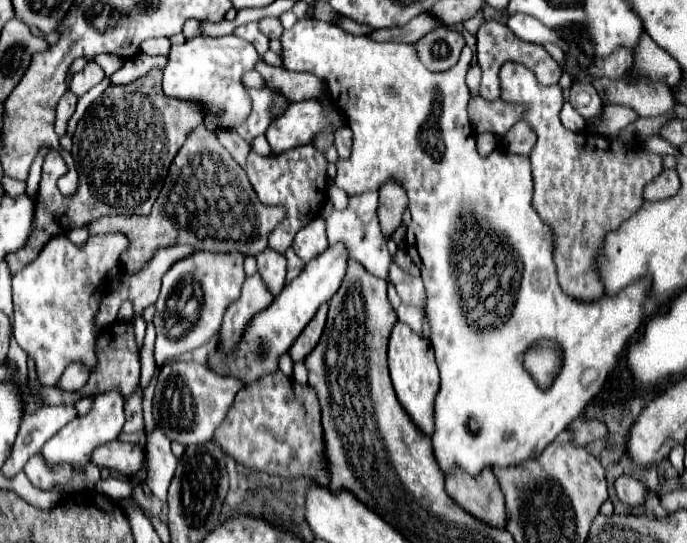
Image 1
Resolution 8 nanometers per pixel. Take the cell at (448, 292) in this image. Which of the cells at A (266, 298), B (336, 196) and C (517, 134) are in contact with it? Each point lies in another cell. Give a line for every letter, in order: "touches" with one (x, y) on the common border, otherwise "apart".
A: apart
B: touches (339, 187)
C: touches (513, 152)

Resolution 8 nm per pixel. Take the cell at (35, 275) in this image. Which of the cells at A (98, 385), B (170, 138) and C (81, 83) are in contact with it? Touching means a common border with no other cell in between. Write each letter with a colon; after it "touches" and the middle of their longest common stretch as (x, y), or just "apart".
A: touches (96, 350)
B: touches (39, 251)
C: apart

